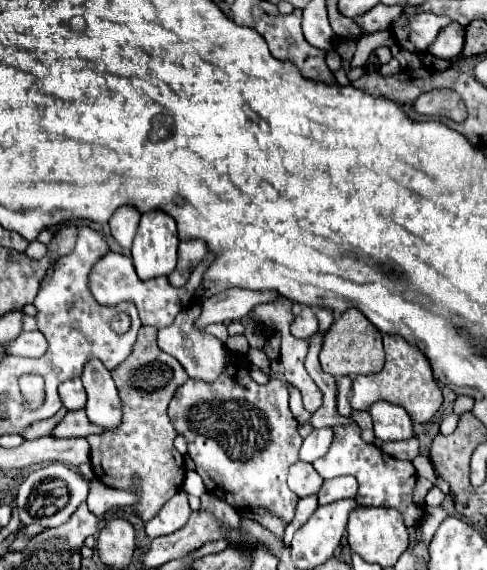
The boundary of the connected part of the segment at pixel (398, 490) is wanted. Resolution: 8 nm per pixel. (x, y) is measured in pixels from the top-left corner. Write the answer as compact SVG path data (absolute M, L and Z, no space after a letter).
M356 423L348 425L336 425L332 427L334 439L332 447L326 453L326 457L314 461L314 469L320 473L322 479L334 479L340 475L354 475L360 489L356 495L356 501L360 505L370 505L370 507L394 507L402 513L404 521L408 527L420 527L424 519L424 509L418 507L412 499L414 495L414 485L416 485L416 471L410 461L398 461L390 455L384 455L378 447L372 443L362 441L360 437L360 427Z

